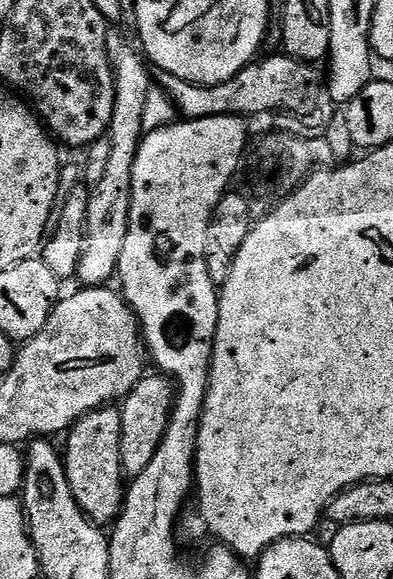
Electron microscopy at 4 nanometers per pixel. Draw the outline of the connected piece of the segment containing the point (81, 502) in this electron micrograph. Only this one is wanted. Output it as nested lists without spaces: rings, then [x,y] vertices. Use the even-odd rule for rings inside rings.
[[[113,406],[95,409],[69,429],[67,439],[69,441],[63,447],[63,459],[75,502],[94,524],[112,525],[121,512],[127,491],[127,477],[121,470],[120,411]]]

